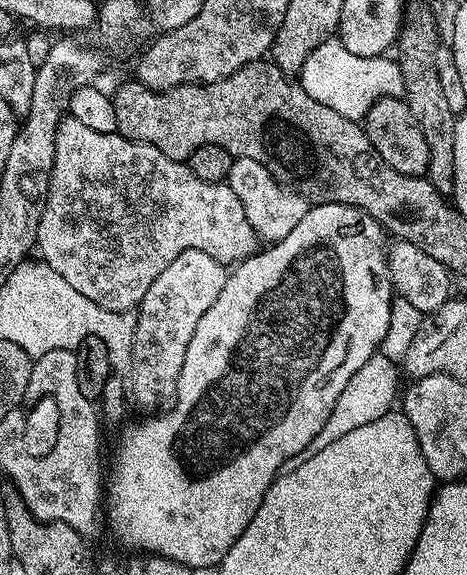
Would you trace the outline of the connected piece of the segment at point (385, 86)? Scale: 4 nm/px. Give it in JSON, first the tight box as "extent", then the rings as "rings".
{"extent":[301,38,403,121],"rings":[[[328,38],[305,58],[301,83],[309,98],[317,98],[321,106],[329,106],[329,110],[337,110],[337,114],[350,120],[362,121],[373,102],[386,96],[403,96],[398,59],[387,59],[386,55],[361,58],[357,54],[349,54],[338,38]]]}

